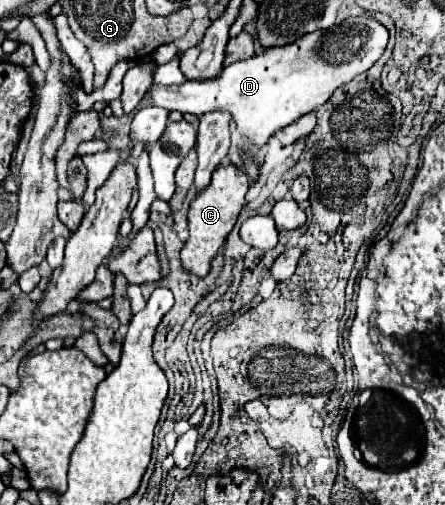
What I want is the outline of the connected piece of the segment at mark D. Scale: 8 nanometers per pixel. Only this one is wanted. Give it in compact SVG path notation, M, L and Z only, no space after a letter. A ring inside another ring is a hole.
M372 16L348 18L328 30L314 30L288 46L264 48L256 56L226 66L220 76L212 80L186 80L178 86L154 84L148 92L156 106L166 110L190 112L202 116L212 110L228 110L240 132L256 148L264 146L270 136L298 120L300 116L320 108L332 92L354 76L370 70L384 54L388 44L388 30Z

